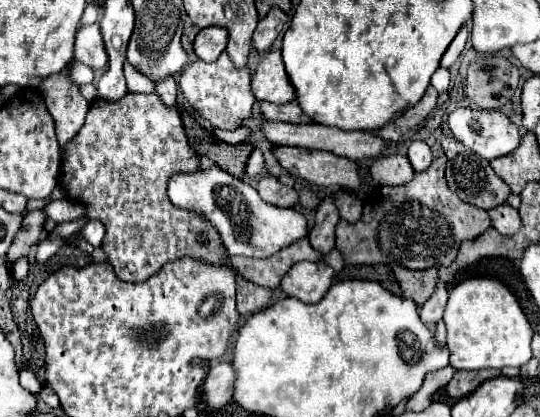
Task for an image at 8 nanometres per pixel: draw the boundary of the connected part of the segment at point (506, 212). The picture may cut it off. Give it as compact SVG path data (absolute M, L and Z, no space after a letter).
M502 203L502 205L494 207L494 209L490 209L488 213L490 213L490 219L492 219L492 227L500 235L510 237L510 235L518 233L522 223L520 223L520 215L518 215L518 211L514 207L510 207L508 203Z

